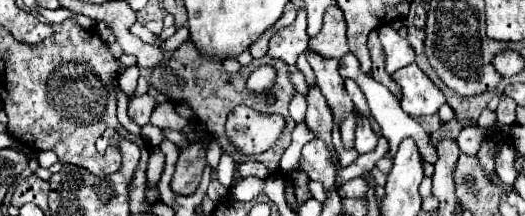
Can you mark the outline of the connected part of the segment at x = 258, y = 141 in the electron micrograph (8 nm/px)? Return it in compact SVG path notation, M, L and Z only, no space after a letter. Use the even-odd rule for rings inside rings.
M235 107L227 119L227 135L243 153L263 153L283 131L281 115L261 115L251 107Z

